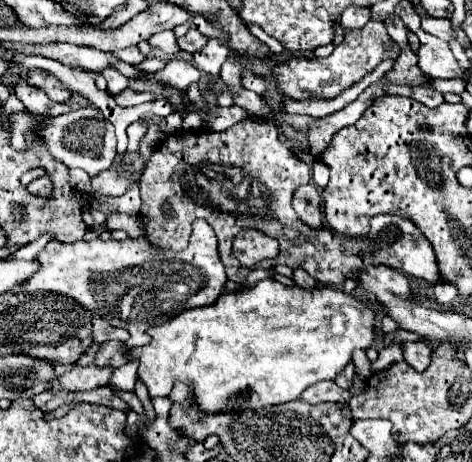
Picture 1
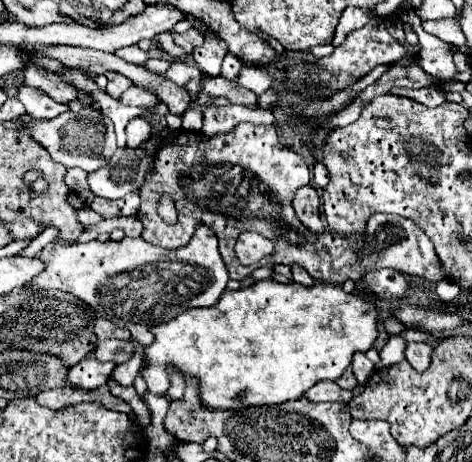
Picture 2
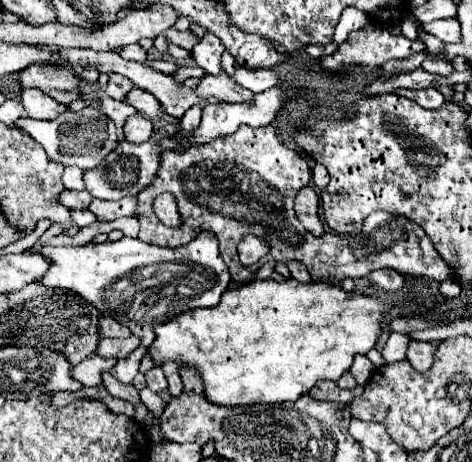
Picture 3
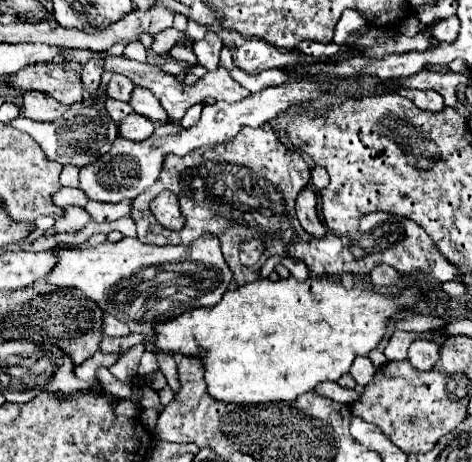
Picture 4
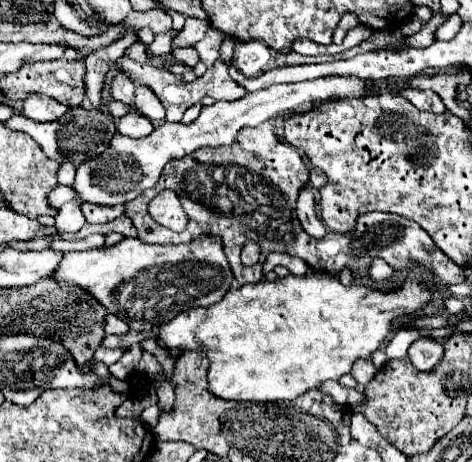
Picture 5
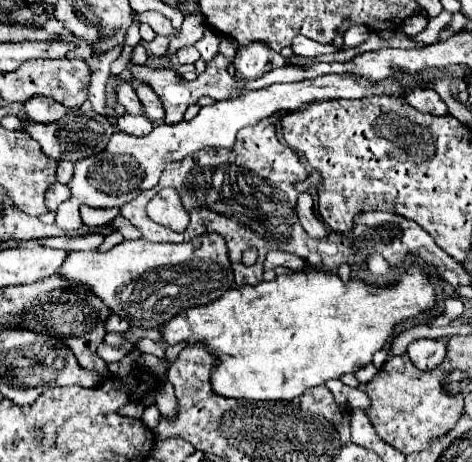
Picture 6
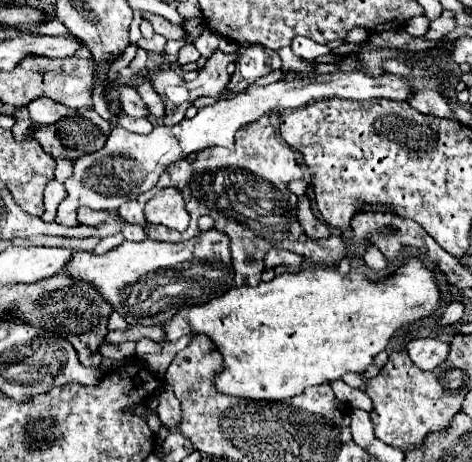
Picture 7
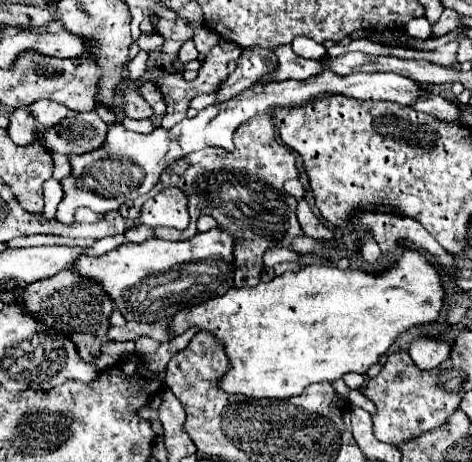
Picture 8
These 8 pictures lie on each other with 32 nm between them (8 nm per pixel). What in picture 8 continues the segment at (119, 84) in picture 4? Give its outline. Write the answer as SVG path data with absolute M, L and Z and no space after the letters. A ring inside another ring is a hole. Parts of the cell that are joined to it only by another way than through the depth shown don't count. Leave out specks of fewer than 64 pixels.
M128 90L124 94L124 104L126 104L124 106L124 112L126 112L128 118L136 118L136 120L146 118L146 120L150 120L154 116L150 104L136 90Z

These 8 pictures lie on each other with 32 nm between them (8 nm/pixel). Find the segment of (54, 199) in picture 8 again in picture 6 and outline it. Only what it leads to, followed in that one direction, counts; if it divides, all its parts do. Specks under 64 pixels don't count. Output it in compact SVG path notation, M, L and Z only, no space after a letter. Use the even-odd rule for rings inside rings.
M54 182L54 184L46 190L46 208L48 208L48 212L46 212L46 214L42 214L42 216L40 216L40 220L42 220L42 222L52 224L52 222L54 222L56 208L58 208L64 200L68 200L68 198L70 198L70 190L68 190L64 184Z

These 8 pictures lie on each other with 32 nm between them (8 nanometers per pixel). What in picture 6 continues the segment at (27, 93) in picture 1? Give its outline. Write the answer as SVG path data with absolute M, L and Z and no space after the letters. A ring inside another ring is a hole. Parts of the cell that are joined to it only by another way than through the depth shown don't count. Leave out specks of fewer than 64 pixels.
M38 96L38 98L32 98L24 104L26 112L28 112L28 118L32 122L38 122L38 124L52 124L52 122L58 122L64 114L66 114L66 106L58 104L56 100L50 100L50 98L44 98L44 96Z

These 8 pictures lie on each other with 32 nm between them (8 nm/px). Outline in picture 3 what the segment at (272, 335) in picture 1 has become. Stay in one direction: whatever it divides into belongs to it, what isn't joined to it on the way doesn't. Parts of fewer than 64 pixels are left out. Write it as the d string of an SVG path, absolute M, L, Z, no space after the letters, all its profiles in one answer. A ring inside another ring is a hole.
M292 278L284 280L284 282L276 282L276 280L254 280L250 284L244 284L244 286L238 286L234 290L226 290L222 294L222 300L218 306L214 308L194 308L194 310L188 310L180 316L176 316L174 320L166 322L166 324L158 324L154 328L156 332L156 340L154 344L148 348L148 352L154 356L156 360L156 366L146 372L146 384L152 392L156 394L162 394L166 388L168 388L168 382L166 382L166 376L160 368L160 360L174 360L174 362L186 362L188 366L194 366L200 374L202 374L202 380L204 380L204 392L206 392L206 398L214 404L220 404L220 406L248 406L248 404L276 404L276 402L286 402L286 400L298 400L298 396L302 394L308 394L310 388L316 386L316 382L320 380L338 380L344 372L350 370L352 366L352 360L354 360L354 354L366 354L368 350L372 350L382 334L382 318L384 314L388 312L388 304L378 298L378 296L370 296L370 294L364 294L364 292L358 292L358 290L352 290L352 292L346 292L340 284L332 284L332 282L326 282L326 280L312 280L308 284L300 284Z

